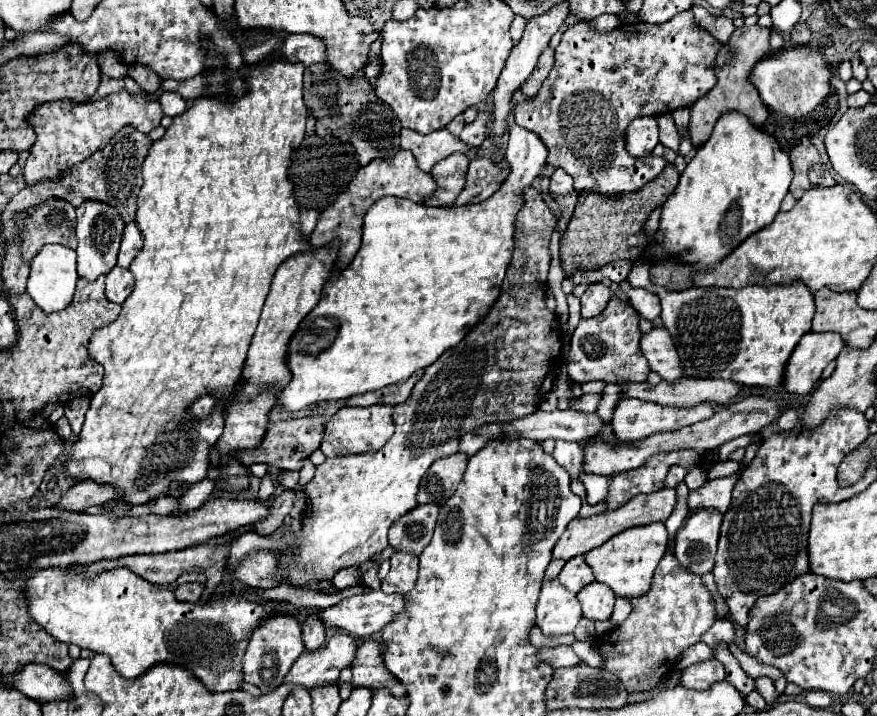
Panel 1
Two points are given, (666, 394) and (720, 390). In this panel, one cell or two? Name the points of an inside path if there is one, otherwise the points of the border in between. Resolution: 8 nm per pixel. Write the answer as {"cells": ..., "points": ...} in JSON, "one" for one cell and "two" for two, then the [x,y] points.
{"cells":"one","points":[[693,389]]}

